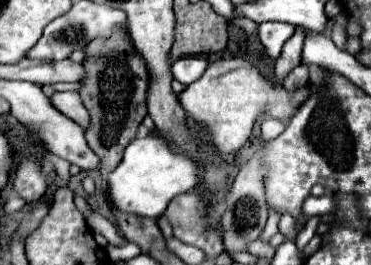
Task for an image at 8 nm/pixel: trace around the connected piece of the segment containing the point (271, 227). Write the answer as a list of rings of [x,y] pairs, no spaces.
[[[272,211],[270,217],[268,217],[268,223],[266,223],[266,227],[264,227],[262,235],[260,235],[262,241],[268,243],[268,241],[278,233],[278,219],[280,219],[280,215],[274,215],[274,211]]]

